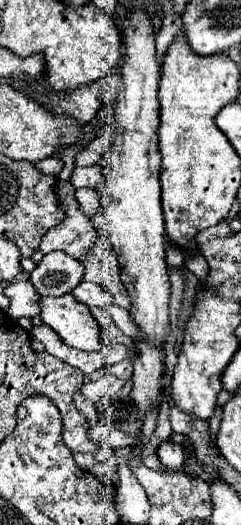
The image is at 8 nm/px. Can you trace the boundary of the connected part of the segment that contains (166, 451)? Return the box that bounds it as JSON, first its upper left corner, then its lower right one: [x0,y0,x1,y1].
[157,440,185,468]

